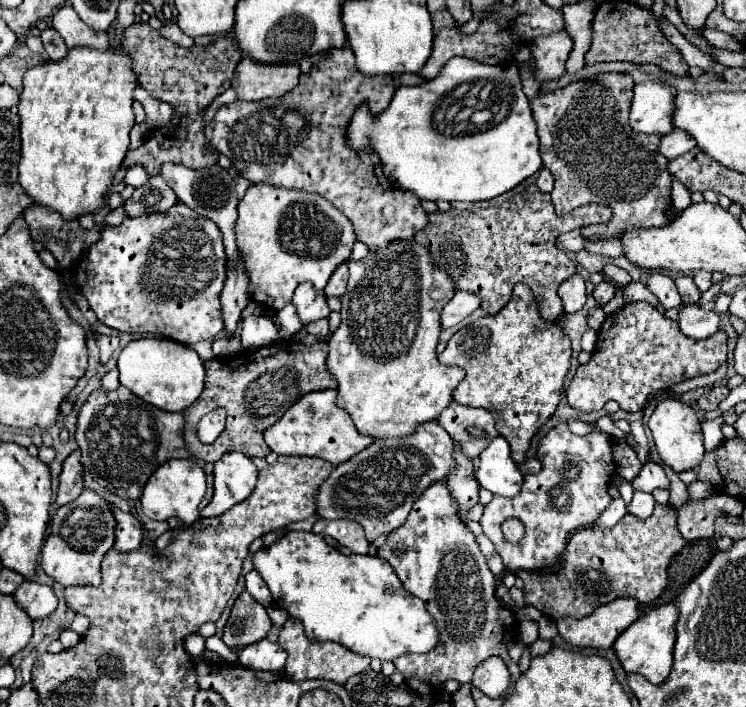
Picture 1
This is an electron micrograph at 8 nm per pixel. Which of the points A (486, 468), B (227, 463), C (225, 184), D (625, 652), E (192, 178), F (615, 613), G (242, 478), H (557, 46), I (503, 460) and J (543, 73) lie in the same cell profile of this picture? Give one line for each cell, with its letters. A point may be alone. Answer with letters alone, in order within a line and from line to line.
A I
B G
C E
D
F
H J

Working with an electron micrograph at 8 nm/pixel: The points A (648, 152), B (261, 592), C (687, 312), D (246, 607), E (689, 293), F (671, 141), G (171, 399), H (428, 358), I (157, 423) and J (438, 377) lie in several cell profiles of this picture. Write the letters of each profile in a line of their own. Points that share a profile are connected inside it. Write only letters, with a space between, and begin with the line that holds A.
A
B
C
D
E
F
G
H J
I

